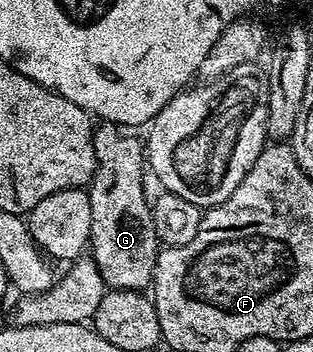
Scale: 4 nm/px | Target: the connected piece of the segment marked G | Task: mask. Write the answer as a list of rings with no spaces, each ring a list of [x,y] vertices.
[[[103,123],[95,129],[95,174],[87,189],[89,207],[93,207],[93,227],[89,242],[89,255],[97,263],[107,289],[146,290],[155,279],[155,260],[161,242],[151,218],[152,202],[143,190],[145,173],[145,145],[142,140],[130,137],[120,126]]]

